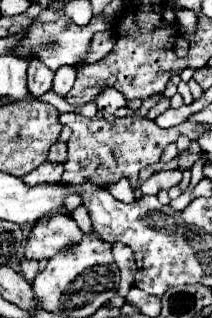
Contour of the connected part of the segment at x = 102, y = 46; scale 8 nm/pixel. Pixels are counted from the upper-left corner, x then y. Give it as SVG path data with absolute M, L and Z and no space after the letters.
M109 30L95 32L95 36L91 40L91 50L89 50L89 54L85 56L83 62L97 62L97 60L101 60L103 56L107 56L111 52L113 44L115 44L113 32L109 32Z

